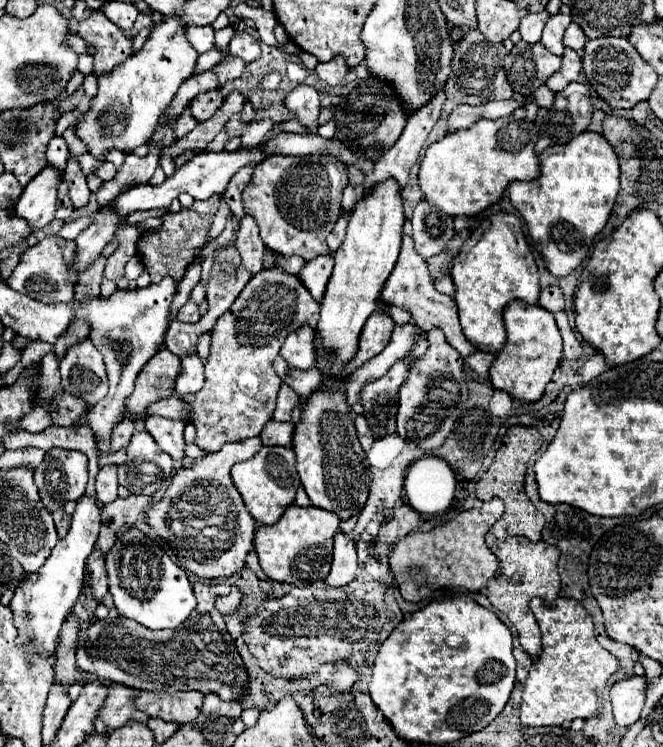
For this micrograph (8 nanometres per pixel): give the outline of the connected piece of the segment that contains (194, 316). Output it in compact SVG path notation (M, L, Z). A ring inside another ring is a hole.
M187 301L187 303L179 309L179 313L177 313L175 319L177 319L177 321L183 321L183 323L197 323L197 321L201 319L199 307L197 307L193 301Z

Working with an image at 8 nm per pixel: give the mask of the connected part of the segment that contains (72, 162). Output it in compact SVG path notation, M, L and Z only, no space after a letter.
M73 155L69 157L63 175L65 175L65 181L67 181L67 185L69 185L69 197L71 197L71 201L73 201L73 207L83 207L83 205L87 205L91 191L89 191L89 187L87 187L87 179L85 179L85 175L83 175L83 171L81 171L81 165L79 165L77 157L73 157Z

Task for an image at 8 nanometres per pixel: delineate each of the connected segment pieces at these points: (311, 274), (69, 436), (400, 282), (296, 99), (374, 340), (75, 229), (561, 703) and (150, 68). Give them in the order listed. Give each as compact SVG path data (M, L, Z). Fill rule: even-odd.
M319 255L299 271L299 279L303 279L303 285L309 289L315 301L321 301L325 297L325 289L329 283L333 271L333 257L331 255Z
M77 425L77 427L47 427L41 433L29 433L31 447L41 447L41 449L51 449L51 447L67 447L67 449L77 449L89 457L89 483L85 489L85 495L91 497L97 507L103 511L103 503L95 497L95 477L99 471L99 463L95 459L95 441L93 441L93 431L87 425Z
M403 237L399 259L397 259L395 269L391 271L389 279L385 281L385 285L381 289L379 303L395 305L395 307L401 307L401 309L409 311L411 317L413 317L413 321L417 323L417 327L421 327L425 333L431 327L443 329L447 341L463 355L463 359L467 359L469 355L477 353L477 347L473 343L469 343L469 339L463 335L463 329L461 329L459 319L457 319L457 305L455 305L453 297L435 291L433 279L431 279L429 269L427 269L427 261L421 259L421 255L413 249L413 239L411 237Z
M299 85L285 97L283 105L289 109L289 113L303 127L307 127L311 133L317 131L317 127L319 127L319 111L321 111L317 89L307 87L307 85Z
M375 311L363 325L363 331L359 337L359 349L357 349L355 357L345 365L345 371L353 373L367 359L379 355L379 351L383 351L387 347L387 339L391 337L391 327L393 327L391 317Z
M95 211L95 213L91 213L91 215L85 215L85 217L79 217L79 219L75 219L75 221L69 221L69 223L63 223L63 227L59 229L59 237L63 237L63 239L75 239L81 231L83 231L83 227L89 227L93 221L95 221L95 217L99 215L99 211Z
M533 597L531 611L543 633L543 653L535 659L533 667L529 669L529 677L523 685L523 699L519 707L521 723L527 727L545 727L545 725L561 725L577 717L579 719L595 717L599 711L599 695L607 679L619 669L619 659L599 645L593 633L593 619L579 601L569 597L557 597L553 603L545 603L543 599Z
M163 17L163 23L151 31L139 53L131 55L111 73L99 77L97 97L91 101L79 129L119 129L115 121L121 121L121 151L133 151L135 147L145 145L163 113L163 107L167 107L175 97L179 83L195 71L197 57L199 53L189 45L181 19Z

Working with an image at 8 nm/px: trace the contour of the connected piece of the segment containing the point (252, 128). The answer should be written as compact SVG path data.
M263 119L263 121L253 121L249 125L249 129L241 135L241 147L255 147L261 143L261 139L265 137L265 133L273 131L277 123L271 121L271 119Z

